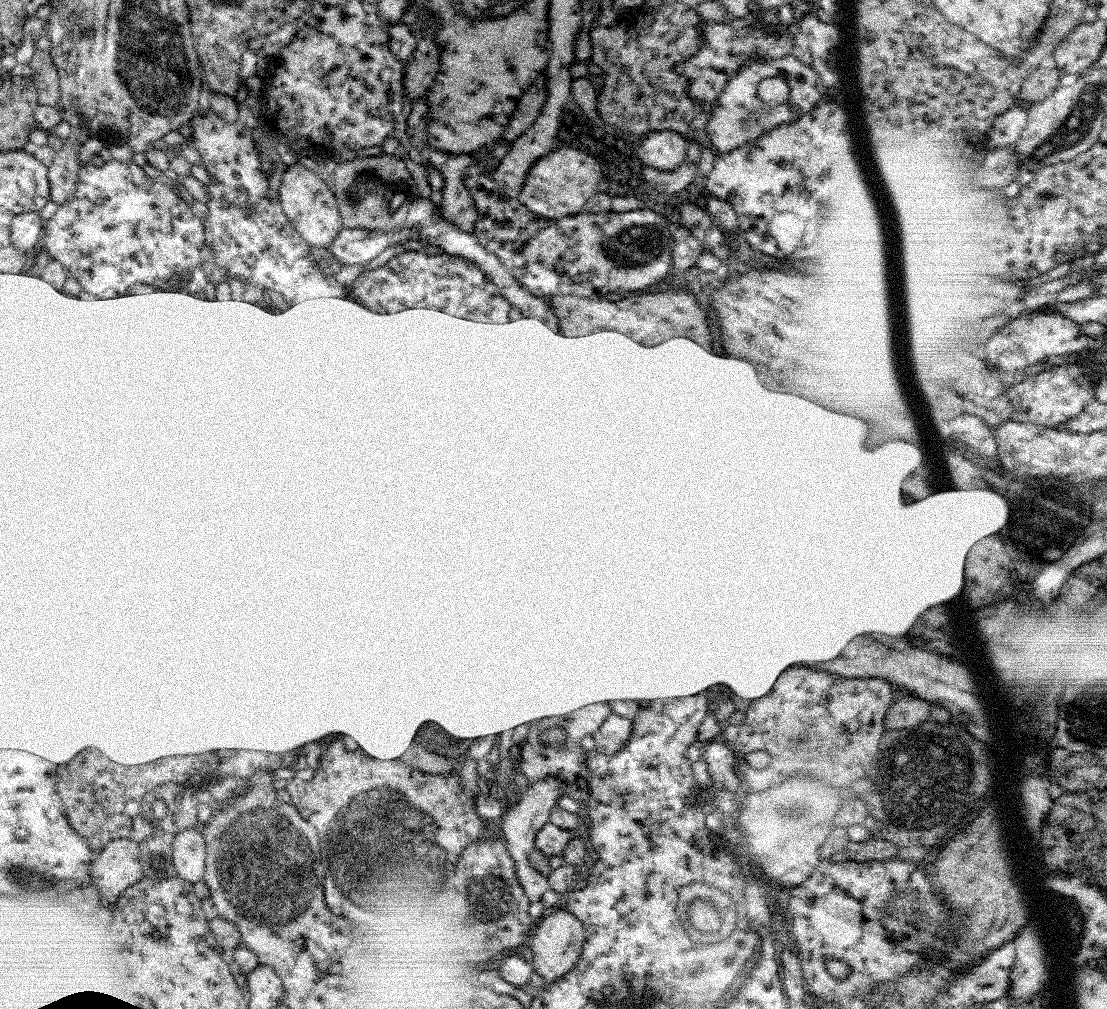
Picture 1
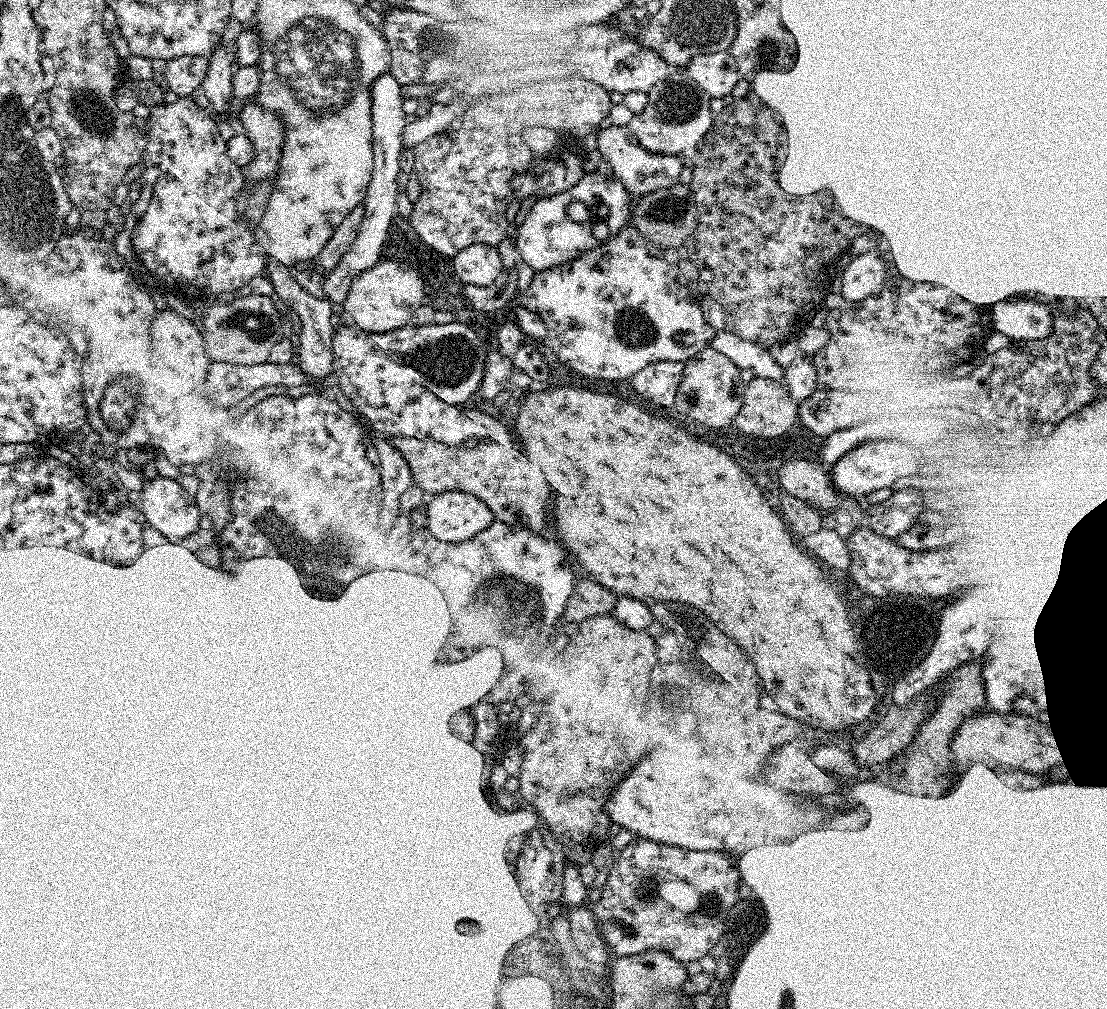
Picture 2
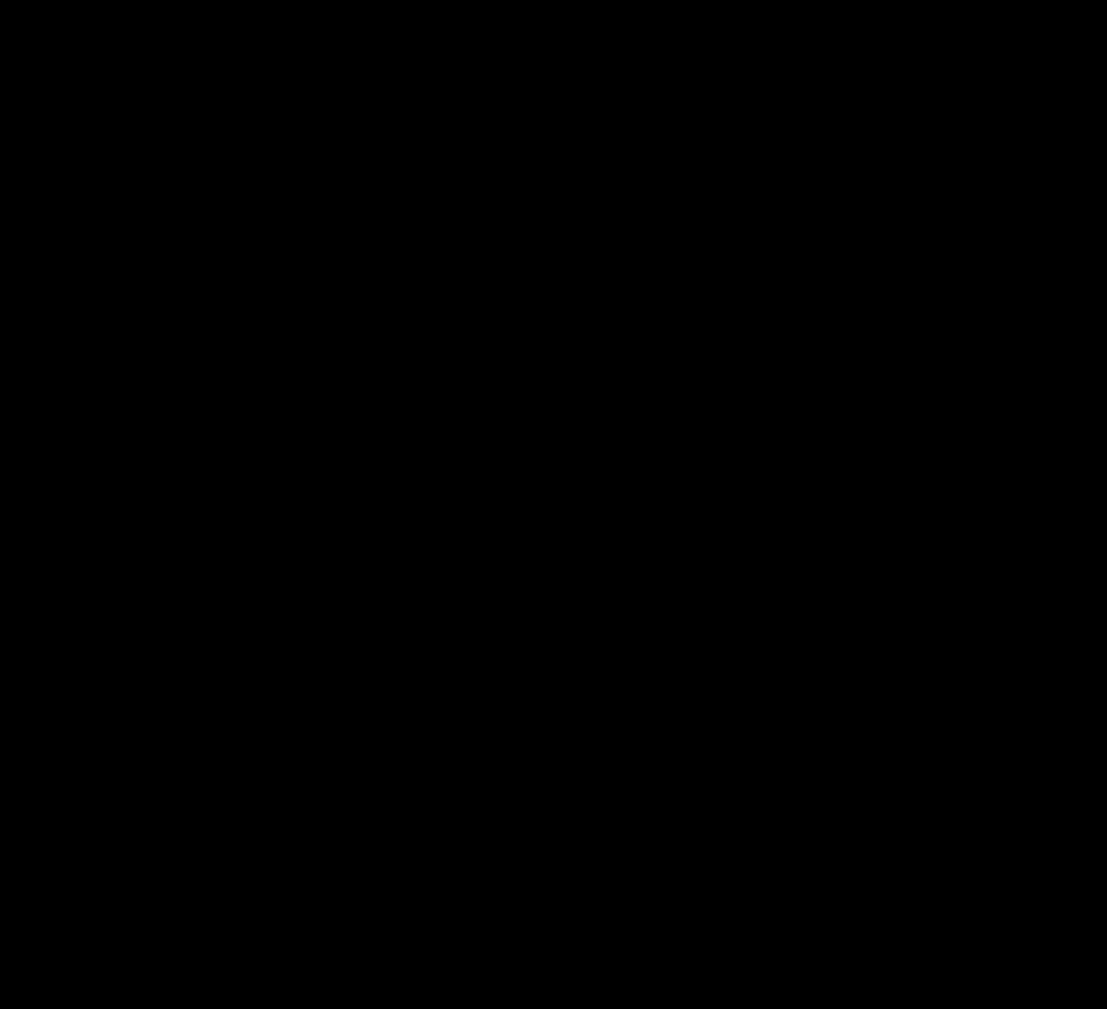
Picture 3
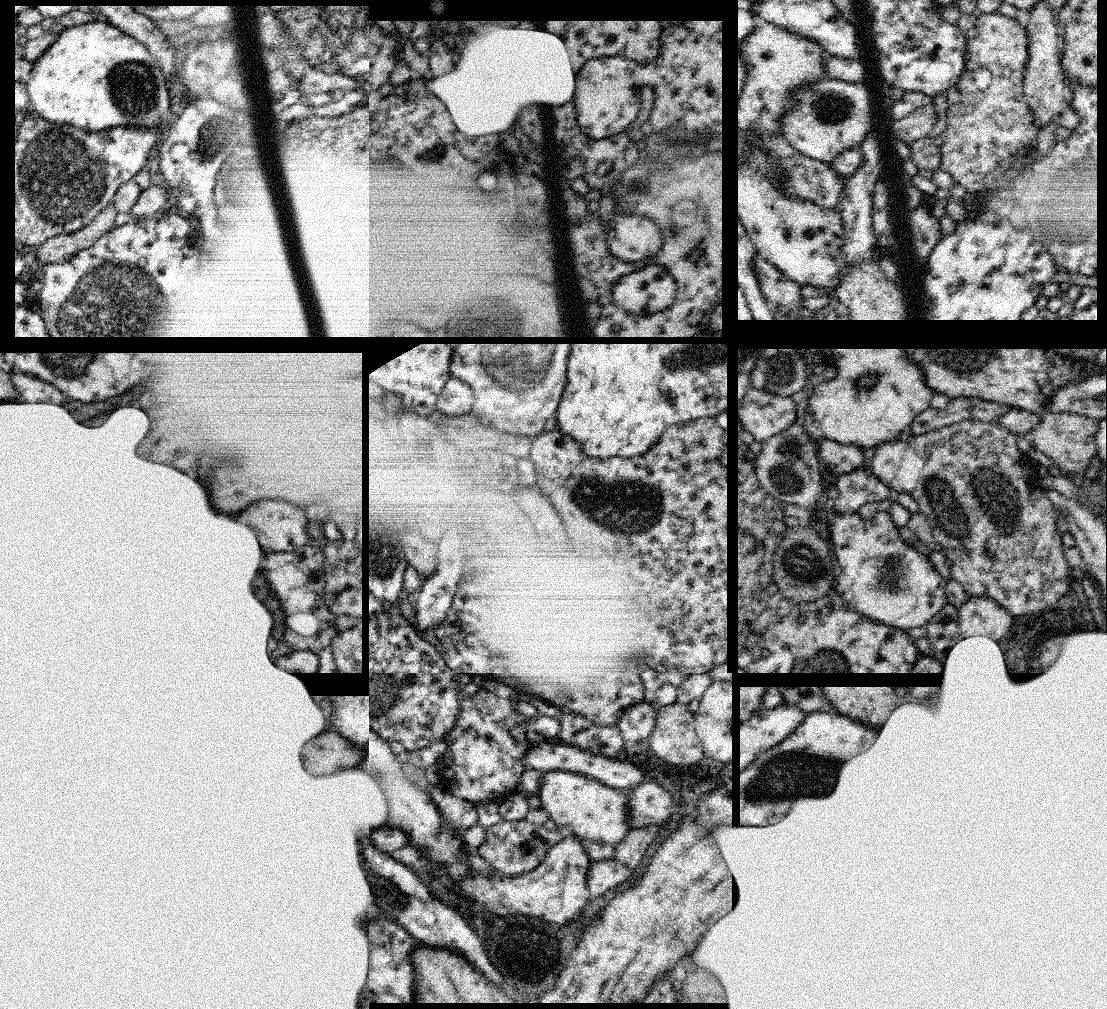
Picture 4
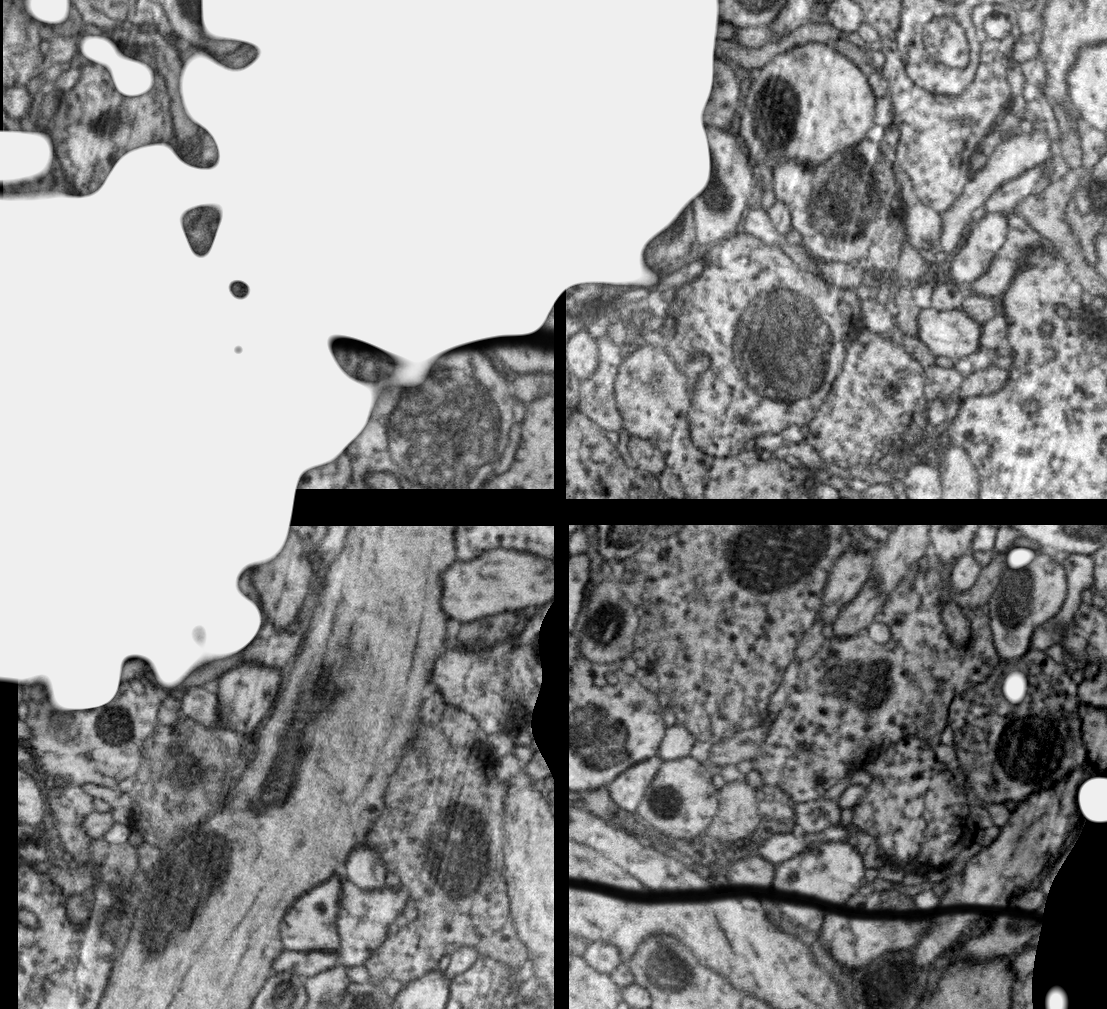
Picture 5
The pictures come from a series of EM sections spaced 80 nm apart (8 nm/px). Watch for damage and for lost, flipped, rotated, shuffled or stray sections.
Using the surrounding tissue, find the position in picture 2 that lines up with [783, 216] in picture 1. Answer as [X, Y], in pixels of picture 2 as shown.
[589, 337]

